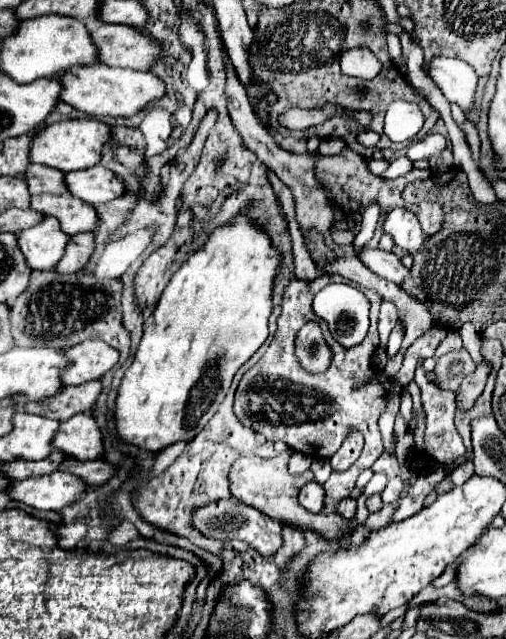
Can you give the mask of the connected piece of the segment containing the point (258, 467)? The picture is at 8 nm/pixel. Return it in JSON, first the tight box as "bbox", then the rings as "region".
{"bbox":[229,450,357,542],"region":[[[293,450],[281,452],[273,458],[259,458],[253,454],[245,454],[243,458],[237,458],[229,470],[229,488],[231,488],[233,498],[247,502],[249,506],[255,506],[257,510],[261,510],[263,514],[267,514],[279,522],[287,522],[287,524],[303,528],[303,530],[315,530],[315,532],[323,534],[329,542],[339,542],[357,526],[357,520],[345,520],[341,514],[323,514],[323,512],[311,514],[311,512],[303,510],[303,506],[299,506],[299,502],[297,502],[297,492],[301,486],[305,486],[307,480],[313,478],[313,472],[307,470],[307,474],[299,474],[299,476],[289,474],[287,462],[289,462],[291,454],[293,454]]]}

